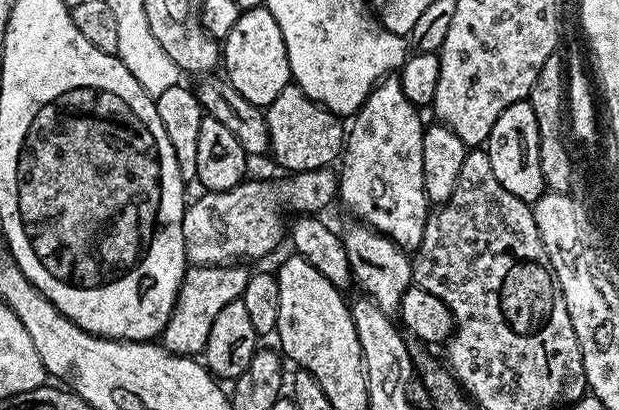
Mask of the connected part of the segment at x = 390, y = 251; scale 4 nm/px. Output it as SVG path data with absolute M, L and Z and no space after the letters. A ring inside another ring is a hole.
M355 225L348 232L343 232L346 257L350 261L353 280L358 284L367 298L373 299L382 309L382 313L395 316L400 310L400 299L406 289L413 286L412 260L409 252L399 247L394 240L372 227Z

